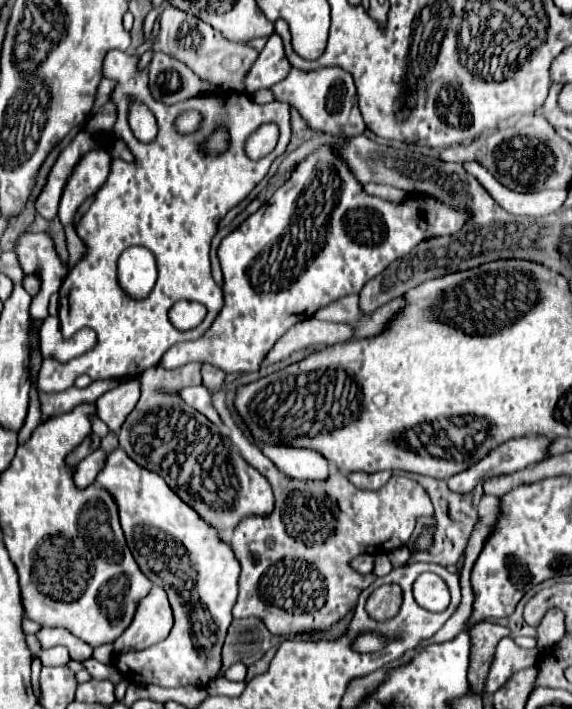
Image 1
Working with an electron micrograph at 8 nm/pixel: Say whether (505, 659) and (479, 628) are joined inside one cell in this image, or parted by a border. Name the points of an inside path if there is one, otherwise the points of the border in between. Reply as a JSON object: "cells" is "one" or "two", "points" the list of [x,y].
{"cells":"two","points":[[481,695],[484,688],[486,677],[488,676],[490,670],[490,665],[494,662],[495,650],[497,649],[498,643],[504,637],[511,636]]}

